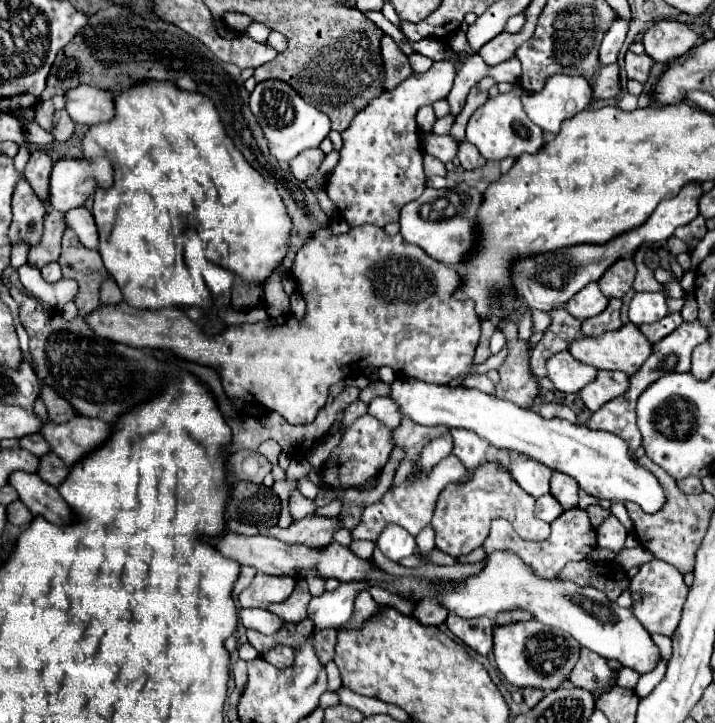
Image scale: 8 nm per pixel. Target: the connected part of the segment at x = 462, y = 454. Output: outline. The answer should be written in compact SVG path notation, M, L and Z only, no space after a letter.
M454 428L450 434L454 438L452 454L456 454L468 470L474 470L478 464L482 464L482 460L486 456L486 450L488 450L486 440L482 440L474 432L460 430L460 428Z

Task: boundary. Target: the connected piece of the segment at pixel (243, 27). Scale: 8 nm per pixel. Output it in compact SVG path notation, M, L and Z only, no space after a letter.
M226 12L222 18L226 20L226 26L236 34L246 34L248 24L252 24L252 18L240 12Z

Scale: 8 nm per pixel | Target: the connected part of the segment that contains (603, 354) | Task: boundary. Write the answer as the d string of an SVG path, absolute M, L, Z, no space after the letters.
M628 322L616 332L604 332L604 336L594 336L594 338L592 336L582 336L582 338L574 340L568 350L576 360L580 360L584 364L590 364L594 368L622 370L626 374L634 374L644 364L644 360L652 354L652 344L646 340L646 336L638 330L636 324Z

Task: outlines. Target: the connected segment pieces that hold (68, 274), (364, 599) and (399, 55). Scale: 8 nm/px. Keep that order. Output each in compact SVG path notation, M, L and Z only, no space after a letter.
M66 228L62 236L62 254L58 264L62 266L62 276L78 282L76 306L80 316L92 312L100 306L100 288L110 278L102 264L98 250L90 250L80 244L78 236Z
M362 590L354 600L354 618L350 618L348 624L344 624L344 628L350 628L350 624L354 626L354 622L358 626L358 622L362 622L364 618L370 618L372 614L376 614L376 610L378 610L378 602L370 596L368 590Z
M388 36L382 38L382 60L386 68L386 82L384 82L386 90L396 88L400 82L404 82L408 76L414 74L408 56Z

